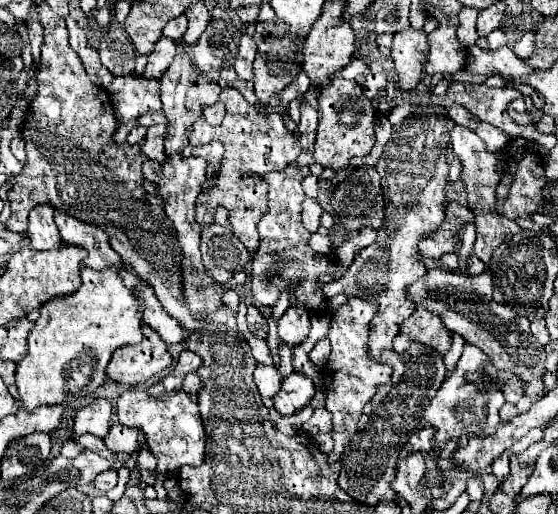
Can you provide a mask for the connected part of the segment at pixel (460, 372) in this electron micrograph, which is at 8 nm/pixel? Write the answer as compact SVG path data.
M473 345L463 347L463 355L457 363L455 373L451 373L441 389L437 391L437 395L431 399L431 403L425 407L423 415L419 417L419 423L415 429L423 429L423 427L433 427L435 429L435 441L445 443L449 439L459 439L463 435L471 437L473 433L481 431L481 429L497 429L499 425L499 409L505 405L503 393L497 391L495 387L489 387L489 383L473 383L467 385L465 383L465 371L483 371L483 365L489 363L489 357Z

